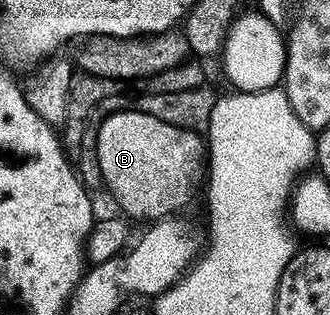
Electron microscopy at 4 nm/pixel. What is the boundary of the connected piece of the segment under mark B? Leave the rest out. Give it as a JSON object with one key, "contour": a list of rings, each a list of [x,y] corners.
{"contour":[[[119,109],[113,110],[113,115],[108,115],[100,123],[100,128],[95,128],[94,131],[94,159],[96,155],[96,163],[100,166],[100,175],[104,178],[104,183],[108,186],[108,191],[112,194],[112,199],[121,207],[125,216],[131,217],[133,215],[136,219],[148,219],[147,221],[155,221],[161,217],[172,217],[180,211],[192,198],[196,195],[196,190],[201,190],[202,180],[206,175],[206,143],[203,138],[195,131],[187,131],[186,129],[178,129],[174,125],[166,125],[166,121],[158,121],[158,117],[150,117],[146,113],[138,110],[121,111]]]}

